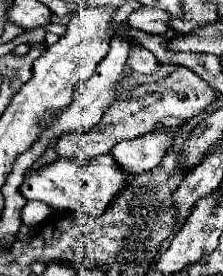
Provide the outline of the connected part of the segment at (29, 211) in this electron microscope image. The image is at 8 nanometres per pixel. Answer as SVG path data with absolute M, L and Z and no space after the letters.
M27 201L21 210L21 220L24 225L37 226L45 222L53 213L53 210L40 201Z

